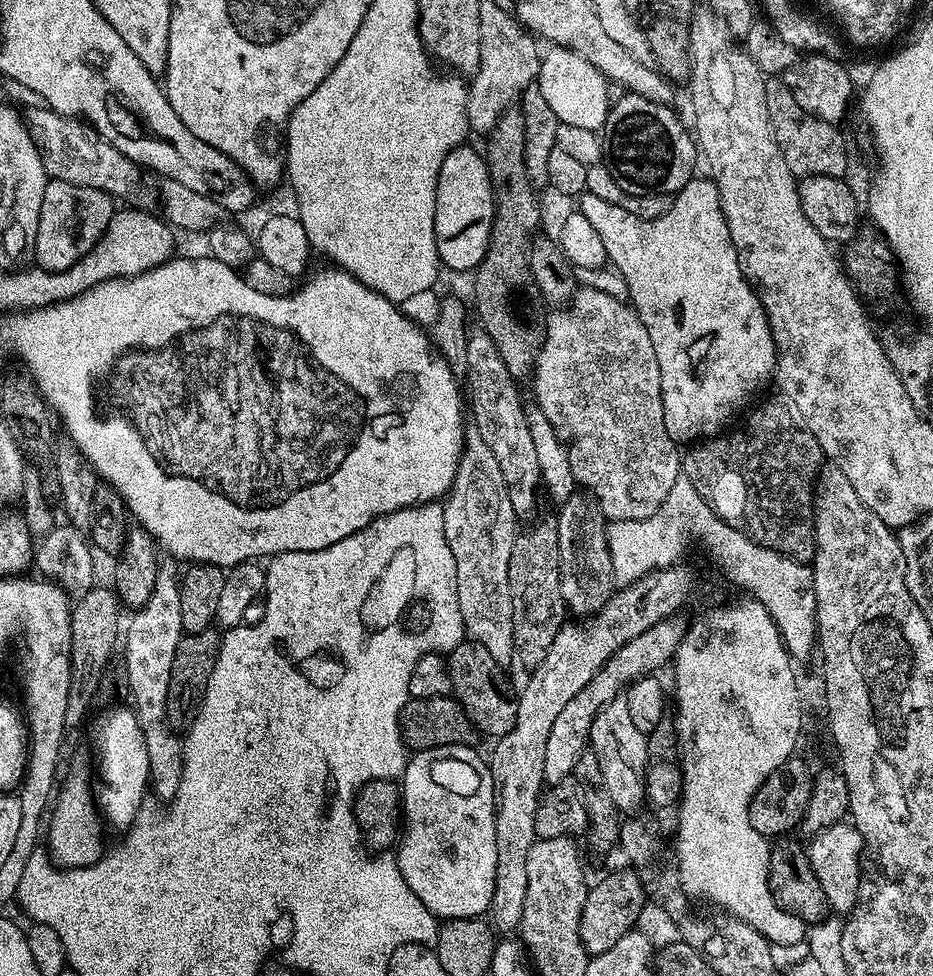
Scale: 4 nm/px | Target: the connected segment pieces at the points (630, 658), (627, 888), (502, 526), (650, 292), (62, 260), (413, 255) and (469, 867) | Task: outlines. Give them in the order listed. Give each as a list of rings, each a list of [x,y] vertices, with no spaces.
[[[673,614],[667,620],[660,620],[654,626],[650,626],[650,630],[646,630],[642,634],[638,634],[638,638],[630,638],[630,642],[626,642],[619,650],[617,650],[611,658],[598,670],[598,674],[594,674],[594,678],[590,678],[590,682],[586,686],[582,686],[582,690],[578,690],[578,694],[574,694],[574,698],[570,698],[570,702],[560,713],[558,719],[554,722],[554,727],[550,730],[550,738],[546,740],[546,764],[544,766],[544,784],[551,786],[560,784],[562,778],[573,775],[576,770],[576,763],[580,755],[586,750],[589,743],[588,731],[592,728],[592,719],[598,715],[612,700],[617,699],[627,689],[629,684],[633,684],[638,678],[643,676],[651,676],[659,673],[660,667],[664,663],[671,661],[676,655],[678,646],[682,642],[686,631],[685,621],[679,620],[679,615]]]
[[[625,866],[621,872],[612,872],[605,880],[589,887],[580,919],[580,937],[589,957],[602,954],[618,942],[627,932],[637,927],[637,920],[646,903],[646,884],[640,881],[641,873],[635,867]]]
[[[474,426],[467,429],[456,477],[442,507],[446,544],[450,546],[450,554],[454,554],[458,570],[458,606],[462,610],[467,635],[482,646],[486,646],[486,650],[490,650],[490,655],[497,662],[505,666],[511,665],[510,662],[513,663],[516,655],[516,647],[512,621],[514,602],[510,598],[510,558],[518,535],[518,527],[516,528],[518,509],[512,504],[510,485],[503,467],[494,458],[494,450],[486,446],[486,442]]]
[[[693,178],[682,186],[680,192],[672,197],[672,205],[662,218],[647,220],[638,218],[630,214],[630,210],[622,210],[622,206],[614,206],[611,202],[606,202],[603,198],[598,198],[594,194],[584,192],[579,197],[578,211],[586,216],[591,226],[594,226],[595,233],[602,238],[602,246],[606,246],[608,259],[611,267],[616,267],[620,271],[620,276],[624,279],[624,284],[628,287],[627,299],[631,307],[635,308],[638,318],[646,326],[650,334],[650,342],[654,345],[654,354],[658,354],[658,370],[662,378],[662,410],[664,411],[664,421],[666,430],[670,438],[677,442],[696,442],[701,438],[711,438],[725,427],[724,423],[763,386],[764,383],[773,379],[776,370],[776,343],[770,330],[770,322],[762,302],[756,296],[755,290],[748,285],[747,278],[742,274],[742,266],[738,262],[738,254],[734,250],[734,242],[730,238],[730,230],[726,218],[722,214],[722,202],[718,194],[718,186],[710,179]]]
[[[49,179],[42,194],[42,210],[38,214],[38,234],[34,245],[35,263],[47,272],[65,272],[96,247],[108,228],[114,211],[113,197],[93,188],[82,190],[77,184]]]
[[[354,52],[346,56],[334,66],[334,70],[307,96],[297,108],[288,115],[286,132],[286,180],[292,183],[292,192],[296,195],[296,204],[300,207],[298,218],[302,222],[308,240],[317,253],[329,256],[335,267],[349,272],[358,282],[362,282],[370,290],[382,294],[393,304],[399,305],[402,298],[411,298],[421,290],[433,290],[437,287],[436,279],[442,273],[440,255],[436,249],[434,234],[434,210],[436,209],[436,187],[438,186],[438,170],[442,170],[442,154],[446,150],[454,150],[456,132],[469,135],[468,115],[466,108],[456,108],[456,94],[424,90],[420,82],[420,70],[416,66],[396,66],[396,58],[390,52],[378,52],[368,64],[360,64],[360,58],[354,58]]]
[[[447,744],[431,748],[425,752],[415,753],[407,761],[402,773],[402,835],[394,852],[396,865],[402,870],[402,878],[406,878],[406,886],[418,894],[418,898],[432,911],[433,916],[441,921],[458,918],[480,918],[491,909],[494,898],[494,884],[498,874],[498,842],[496,841],[496,783],[492,780],[492,770],[487,759],[476,753],[475,747],[467,744]]]

